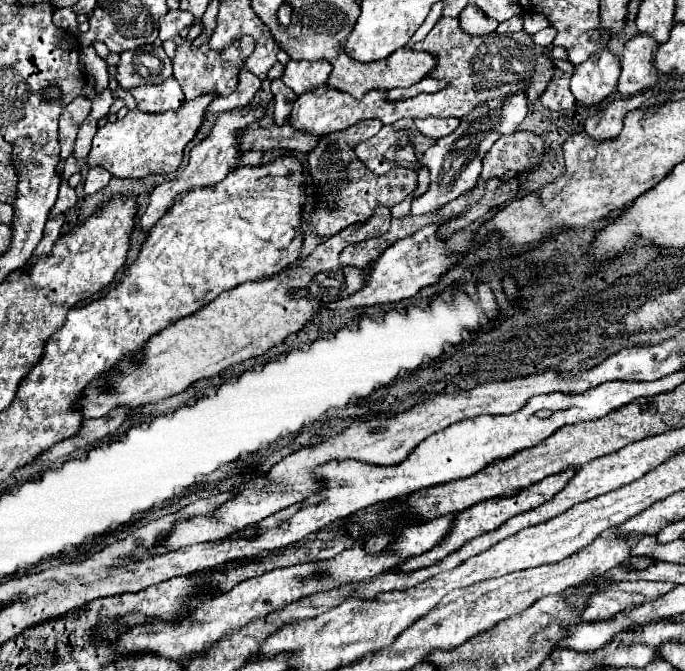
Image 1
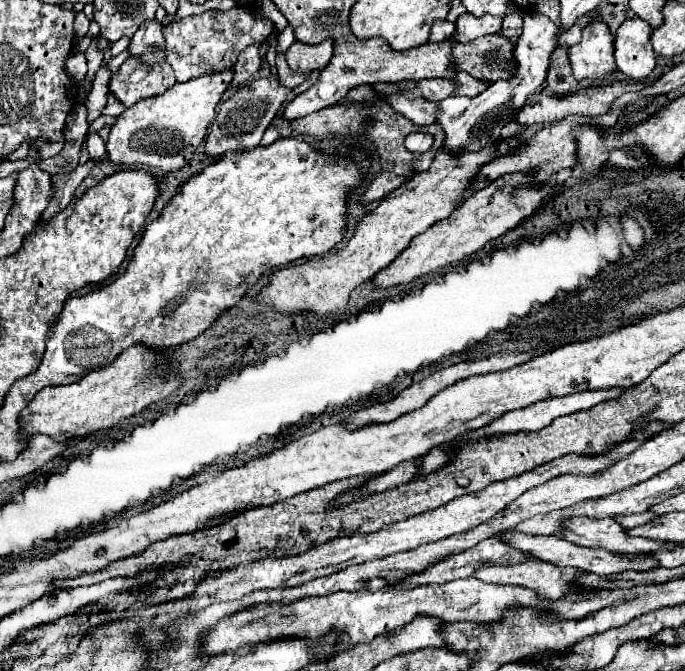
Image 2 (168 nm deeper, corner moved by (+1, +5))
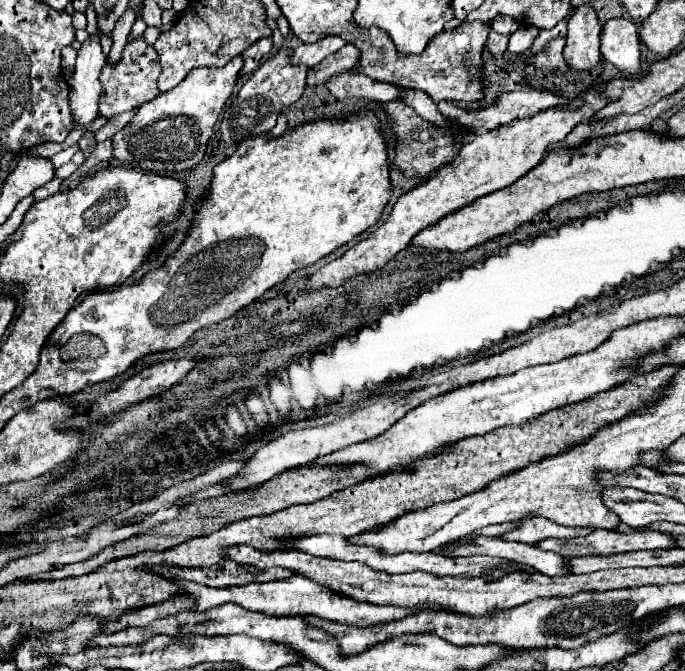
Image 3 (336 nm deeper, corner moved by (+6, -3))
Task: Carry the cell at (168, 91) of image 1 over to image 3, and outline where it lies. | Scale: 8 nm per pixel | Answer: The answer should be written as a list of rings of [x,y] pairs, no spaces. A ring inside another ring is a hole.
[[[142,36],[136,38],[134,42],[130,42],[124,52],[122,52],[122,60],[116,66],[104,66],[102,74],[100,74],[100,84],[102,84],[102,94],[100,94],[100,102],[98,102],[98,110],[102,116],[106,118],[114,118],[122,112],[130,112],[136,106],[140,106],[142,102],[148,102],[152,98],[158,96],[158,86],[156,86],[156,78],[160,76],[160,64],[158,64],[158,54],[152,46],[148,46]]]

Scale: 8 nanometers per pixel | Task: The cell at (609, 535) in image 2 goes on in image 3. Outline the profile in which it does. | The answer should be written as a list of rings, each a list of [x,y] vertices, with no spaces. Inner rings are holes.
[[[536,516],[536,518],[526,520],[516,530],[504,534],[504,538],[506,540],[518,540],[518,542],[524,542],[524,544],[538,544],[546,538],[562,538],[562,540],[582,538],[584,534],[590,534],[590,532],[592,532],[592,528],[566,528],[566,526],[560,526],[560,524],[554,524],[548,518]]]

